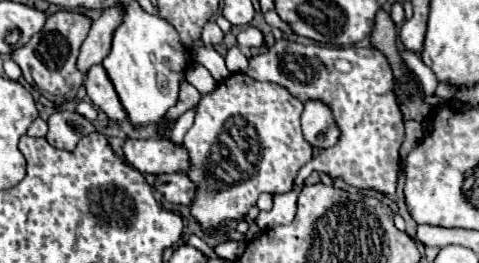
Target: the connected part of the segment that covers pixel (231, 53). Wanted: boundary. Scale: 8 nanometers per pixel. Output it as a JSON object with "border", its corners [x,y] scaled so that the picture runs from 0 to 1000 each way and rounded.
{"border":[[[484,175],[484,183],[476,190],[476,205],[472,205],[472,251],[476,251],[476,266],[480,266],[484,281],[493,281],[493,274],[514,274],[514,259],[518,259],[518,221],[514,221],[509,198],[501,198],[497,175]]]}

